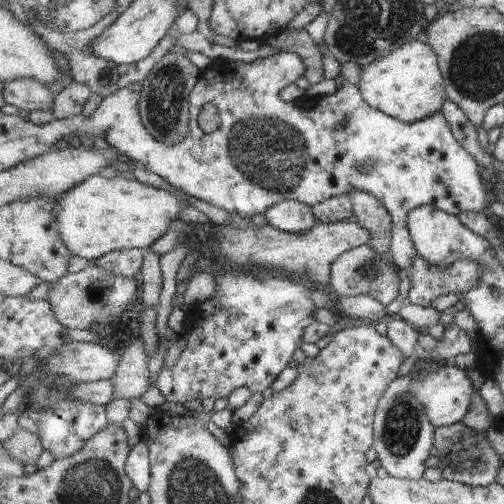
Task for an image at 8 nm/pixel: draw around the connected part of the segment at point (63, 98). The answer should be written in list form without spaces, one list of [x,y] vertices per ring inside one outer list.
[[[73,80],[66,84],[55,98],[52,105],[52,111],[57,119],[67,119],[72,116],[81,115],[85,104],[94,95],[94,92],[85,86]]]

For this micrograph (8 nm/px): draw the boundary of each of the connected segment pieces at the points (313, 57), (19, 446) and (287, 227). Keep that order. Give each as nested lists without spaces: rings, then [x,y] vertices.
[[[306,27],[299,30],[283,30],[277,36],[266,38],[267,44],[272,49],[276,48],[286,52],[297,53],[307,64],[305,79],[309,86],[323,80],[322,60],[319,49],[314,45],[314,41],[307,34]]]
[[[18,425],[15,436],[9,438],[9,440],[5,440],[2,445],[23,466],[37,464],[39,458],[41,458],[41,454],[45,452],[45,447],[41,444],[40,436],[33,434],[27,428],[23,428],[22,425]]]
[[[285,199],[285,202],[271,206],[264,215],[275,228],[289,234],[307,232],[318,223],[311,207],[296,200]]]

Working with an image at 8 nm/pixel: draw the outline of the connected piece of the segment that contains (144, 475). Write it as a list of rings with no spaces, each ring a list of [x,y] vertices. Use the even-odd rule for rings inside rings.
[[[138,441],[129,450],[125,460],[125,472],[139,492],[148,492],[151,485],[150,445]]]

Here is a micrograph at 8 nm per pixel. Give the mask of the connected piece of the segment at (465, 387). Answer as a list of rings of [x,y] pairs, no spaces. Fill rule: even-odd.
[[[447,364],[440,370],[440,374],[429,374],[425,379],[418,379],[413,382],[411,390],[419,398],[419,402],[425,406],[427,418],[434,424],[435,428],[453,426],[465,418],[465,414],[471,408],[471,400],[475,396],[475,384],[467,376],[463,368],[457,368],[453,364]]]

